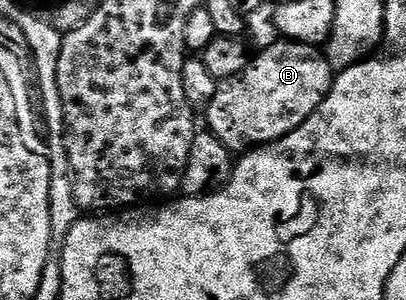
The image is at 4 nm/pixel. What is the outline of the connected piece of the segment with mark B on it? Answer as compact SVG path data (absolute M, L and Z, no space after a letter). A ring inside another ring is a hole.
M280 42L265 48L254 55L249 64L239 74L229 80L222 80L217 85L215 98L211 98L209 107L204 109L203 116L209 119L208 131L223 142L234 153L241 154L267 144L273 144L282 136L291 134L305 121L333 88L335 70L329 65L328 55L320 47L311 44Z

